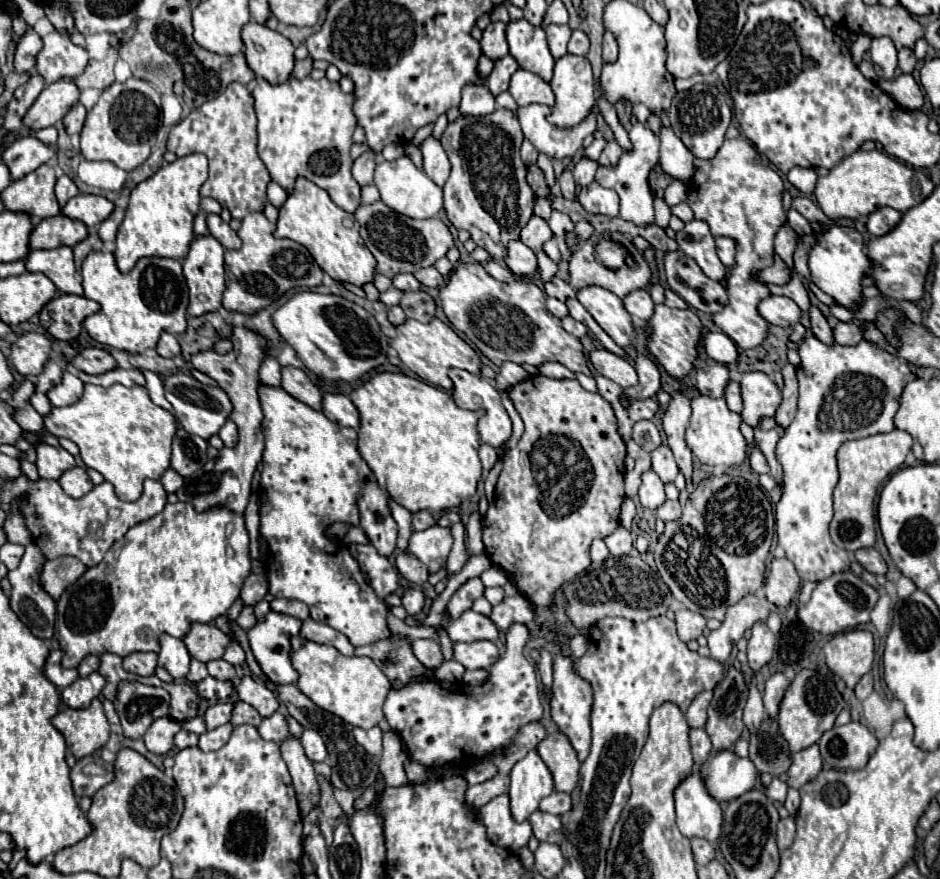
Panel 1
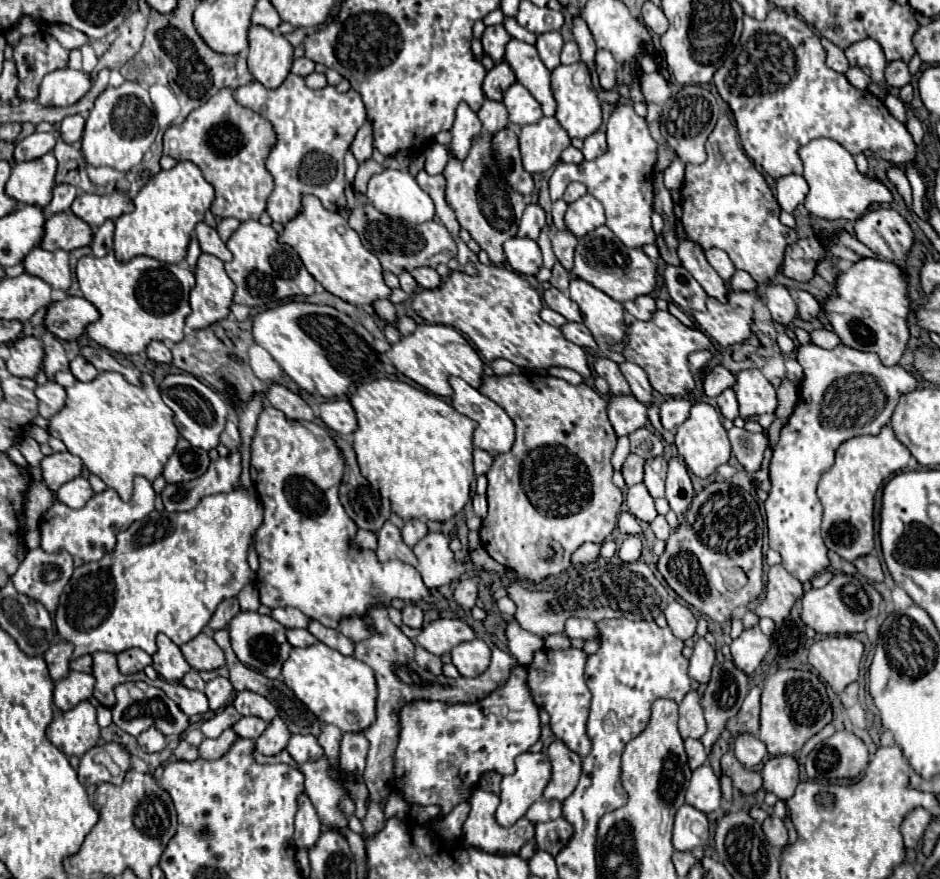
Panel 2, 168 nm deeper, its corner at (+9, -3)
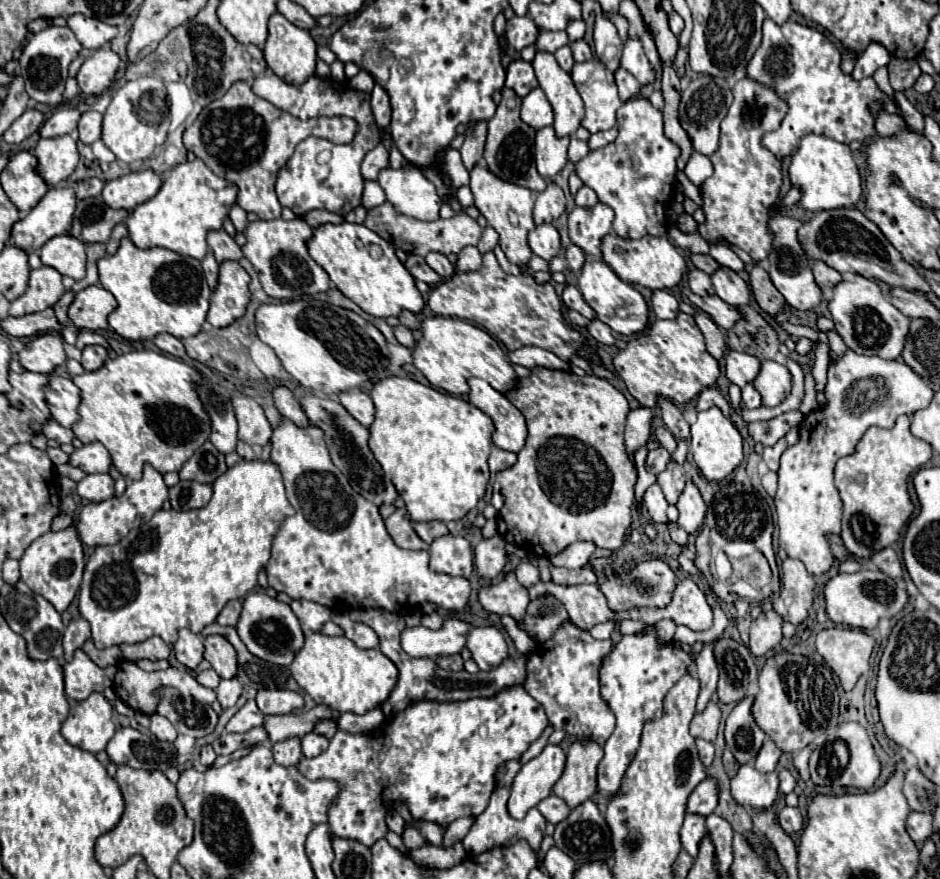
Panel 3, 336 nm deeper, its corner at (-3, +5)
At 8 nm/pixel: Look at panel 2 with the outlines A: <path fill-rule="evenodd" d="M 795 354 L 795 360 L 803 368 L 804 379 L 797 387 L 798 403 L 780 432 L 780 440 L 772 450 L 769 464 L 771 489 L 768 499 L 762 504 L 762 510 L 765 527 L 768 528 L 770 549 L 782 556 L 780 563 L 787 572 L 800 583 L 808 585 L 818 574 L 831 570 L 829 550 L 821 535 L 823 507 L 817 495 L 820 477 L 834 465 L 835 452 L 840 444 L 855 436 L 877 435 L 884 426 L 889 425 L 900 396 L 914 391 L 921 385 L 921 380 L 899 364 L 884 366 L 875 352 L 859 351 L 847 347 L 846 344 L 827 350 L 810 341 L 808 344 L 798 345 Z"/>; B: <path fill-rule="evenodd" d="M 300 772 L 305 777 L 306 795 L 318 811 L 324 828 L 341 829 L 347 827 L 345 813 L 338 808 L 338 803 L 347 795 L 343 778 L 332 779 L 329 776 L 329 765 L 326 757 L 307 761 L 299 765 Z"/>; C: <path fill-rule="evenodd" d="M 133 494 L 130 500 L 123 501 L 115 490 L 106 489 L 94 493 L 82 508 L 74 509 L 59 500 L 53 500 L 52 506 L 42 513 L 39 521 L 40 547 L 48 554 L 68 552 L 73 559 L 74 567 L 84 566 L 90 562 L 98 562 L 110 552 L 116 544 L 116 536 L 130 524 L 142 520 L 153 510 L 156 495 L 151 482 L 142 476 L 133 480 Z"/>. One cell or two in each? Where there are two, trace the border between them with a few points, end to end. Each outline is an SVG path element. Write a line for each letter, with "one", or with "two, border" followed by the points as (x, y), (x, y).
A: one
B: one
C: one

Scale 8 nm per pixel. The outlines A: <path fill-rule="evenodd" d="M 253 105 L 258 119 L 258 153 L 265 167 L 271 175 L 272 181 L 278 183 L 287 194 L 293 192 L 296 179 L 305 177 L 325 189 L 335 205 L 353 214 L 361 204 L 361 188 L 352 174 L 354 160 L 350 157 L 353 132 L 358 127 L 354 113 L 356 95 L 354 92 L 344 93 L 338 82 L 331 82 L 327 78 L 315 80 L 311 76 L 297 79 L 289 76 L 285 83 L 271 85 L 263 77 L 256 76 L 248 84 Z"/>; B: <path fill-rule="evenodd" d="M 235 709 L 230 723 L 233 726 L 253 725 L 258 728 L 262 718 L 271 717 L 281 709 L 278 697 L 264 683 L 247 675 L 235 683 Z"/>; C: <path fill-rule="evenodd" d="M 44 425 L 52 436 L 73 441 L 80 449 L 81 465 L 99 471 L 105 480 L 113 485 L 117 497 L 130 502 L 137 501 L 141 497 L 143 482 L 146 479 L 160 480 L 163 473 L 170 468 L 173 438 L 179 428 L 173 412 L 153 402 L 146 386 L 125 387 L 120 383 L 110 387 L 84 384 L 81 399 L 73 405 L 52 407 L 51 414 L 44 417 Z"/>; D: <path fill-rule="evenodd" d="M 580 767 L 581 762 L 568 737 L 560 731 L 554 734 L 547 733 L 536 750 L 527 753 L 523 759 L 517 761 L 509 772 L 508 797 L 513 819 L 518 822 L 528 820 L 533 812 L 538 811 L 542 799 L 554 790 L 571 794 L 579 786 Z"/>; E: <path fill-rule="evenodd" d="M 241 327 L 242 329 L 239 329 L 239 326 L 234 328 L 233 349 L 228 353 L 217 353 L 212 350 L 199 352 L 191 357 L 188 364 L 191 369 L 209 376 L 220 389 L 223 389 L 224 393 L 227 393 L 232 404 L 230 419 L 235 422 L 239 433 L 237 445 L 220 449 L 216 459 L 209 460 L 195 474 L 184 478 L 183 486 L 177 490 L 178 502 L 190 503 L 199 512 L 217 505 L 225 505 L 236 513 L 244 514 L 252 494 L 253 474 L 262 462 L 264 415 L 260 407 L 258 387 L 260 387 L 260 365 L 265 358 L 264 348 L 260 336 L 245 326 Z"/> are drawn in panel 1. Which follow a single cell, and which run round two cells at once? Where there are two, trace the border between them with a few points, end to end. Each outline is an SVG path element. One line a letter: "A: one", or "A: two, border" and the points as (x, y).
A: one
B: two, border (236, 699), (250, 704), (262, 717)
C: one
D: two, border (536, 749), (536, 752), (550, 772), (554, 789)
E: one

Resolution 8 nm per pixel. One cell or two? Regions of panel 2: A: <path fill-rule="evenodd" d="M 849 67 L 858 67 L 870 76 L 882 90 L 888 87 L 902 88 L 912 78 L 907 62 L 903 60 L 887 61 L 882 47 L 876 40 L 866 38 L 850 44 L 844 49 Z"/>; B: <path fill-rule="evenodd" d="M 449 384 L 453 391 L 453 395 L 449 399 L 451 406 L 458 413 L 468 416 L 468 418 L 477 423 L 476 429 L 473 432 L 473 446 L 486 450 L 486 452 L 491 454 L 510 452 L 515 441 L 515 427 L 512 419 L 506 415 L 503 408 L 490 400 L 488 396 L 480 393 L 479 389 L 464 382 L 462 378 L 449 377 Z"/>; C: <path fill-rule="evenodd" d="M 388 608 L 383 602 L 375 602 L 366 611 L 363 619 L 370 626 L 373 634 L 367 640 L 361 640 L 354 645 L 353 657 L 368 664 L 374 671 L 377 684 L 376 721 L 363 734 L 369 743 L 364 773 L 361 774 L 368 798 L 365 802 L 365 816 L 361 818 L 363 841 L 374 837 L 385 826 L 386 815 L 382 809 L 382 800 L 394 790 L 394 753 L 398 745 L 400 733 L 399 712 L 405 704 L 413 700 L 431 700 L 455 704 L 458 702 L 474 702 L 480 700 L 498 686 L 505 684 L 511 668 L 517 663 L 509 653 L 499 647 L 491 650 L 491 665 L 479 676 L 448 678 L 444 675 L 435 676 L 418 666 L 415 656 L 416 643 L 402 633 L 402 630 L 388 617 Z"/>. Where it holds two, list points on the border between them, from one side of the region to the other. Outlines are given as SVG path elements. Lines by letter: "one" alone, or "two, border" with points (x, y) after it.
A: two, border (888, 61), (884, 68), (887, 87)
B: one
C: one

